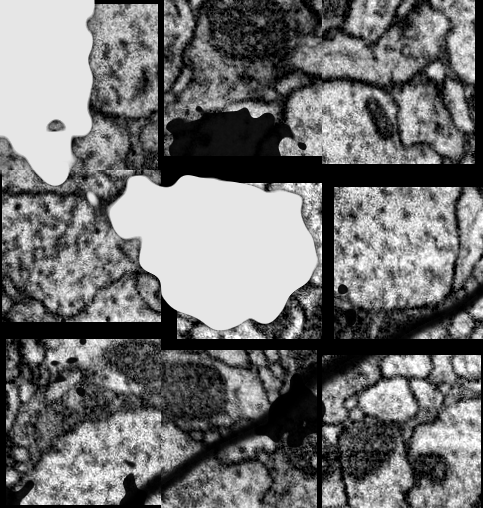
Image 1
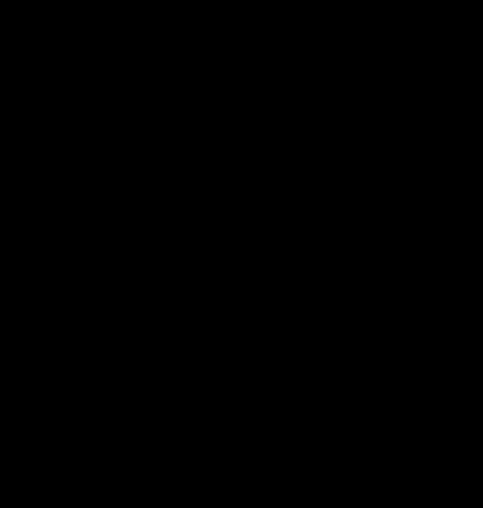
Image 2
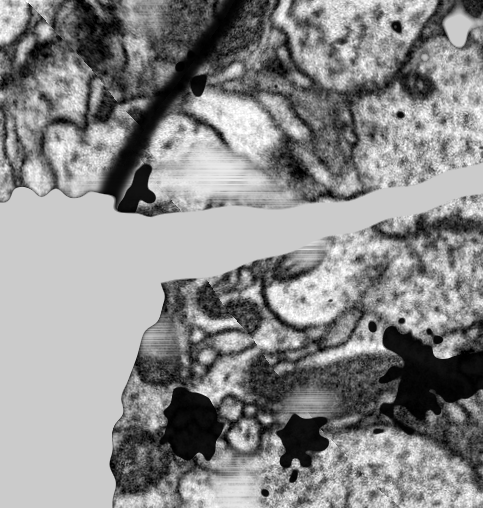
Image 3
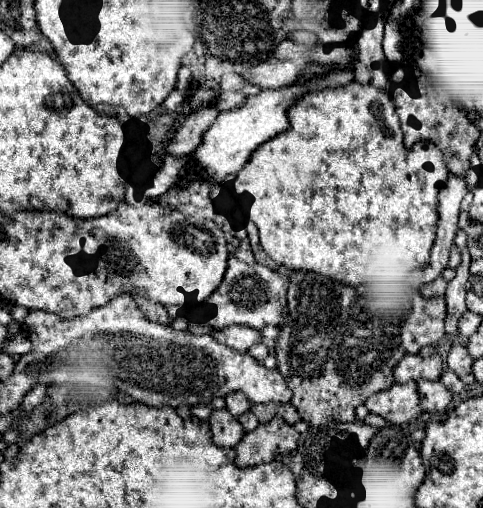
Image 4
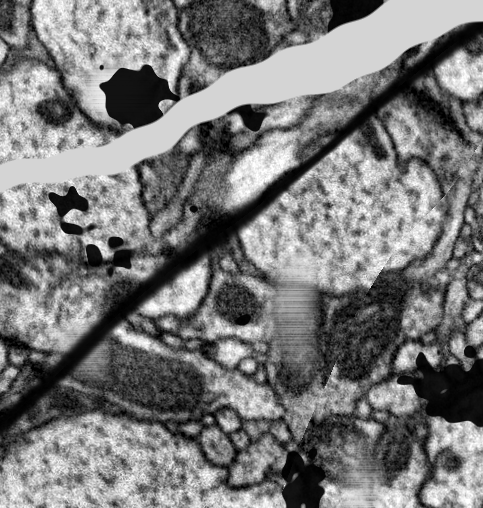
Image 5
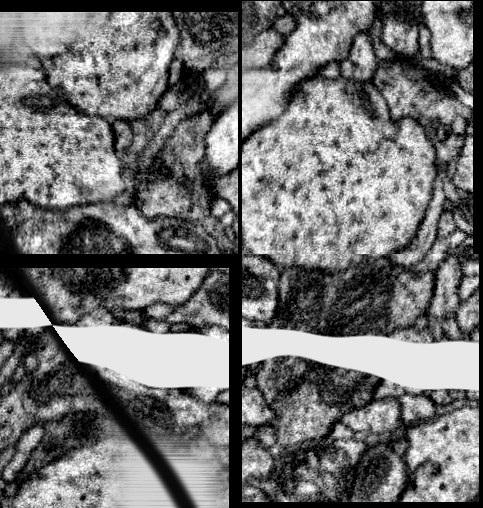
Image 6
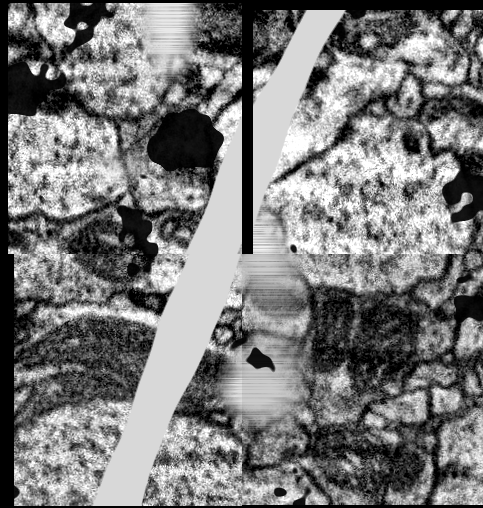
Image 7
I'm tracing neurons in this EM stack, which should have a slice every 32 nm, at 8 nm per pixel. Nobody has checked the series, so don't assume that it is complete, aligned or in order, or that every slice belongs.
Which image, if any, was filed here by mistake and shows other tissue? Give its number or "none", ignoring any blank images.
none

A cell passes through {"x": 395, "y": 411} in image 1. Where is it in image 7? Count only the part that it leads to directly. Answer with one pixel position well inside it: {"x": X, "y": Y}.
{"x": 412, "y": 409}

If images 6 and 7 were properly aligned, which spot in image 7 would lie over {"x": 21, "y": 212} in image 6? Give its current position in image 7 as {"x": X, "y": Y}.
{"x": 38, "y": 222}

